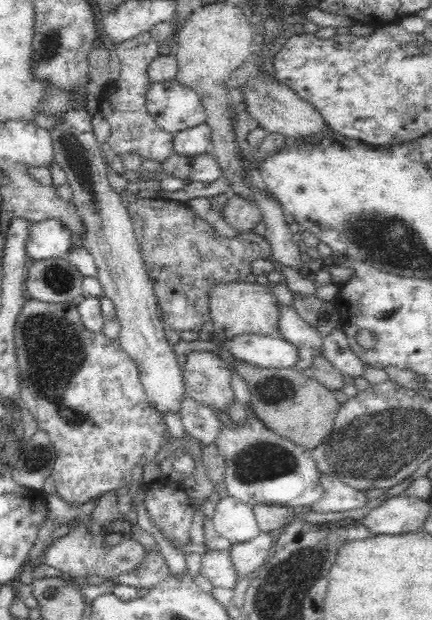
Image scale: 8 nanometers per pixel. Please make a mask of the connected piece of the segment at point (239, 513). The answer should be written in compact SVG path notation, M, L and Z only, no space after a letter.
M230 495L218 501L212 522L215 531L232 544L249 541L260 532L253 506Z

